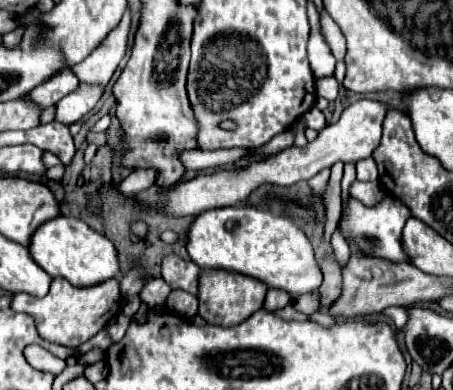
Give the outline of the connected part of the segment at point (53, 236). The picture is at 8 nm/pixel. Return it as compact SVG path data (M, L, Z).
M57 216L33 232L27 246L31 258L53 278L67 278L73 286L95 286L109 278L121 278L115 246L99 232L89 228L83 220L73 216Z

